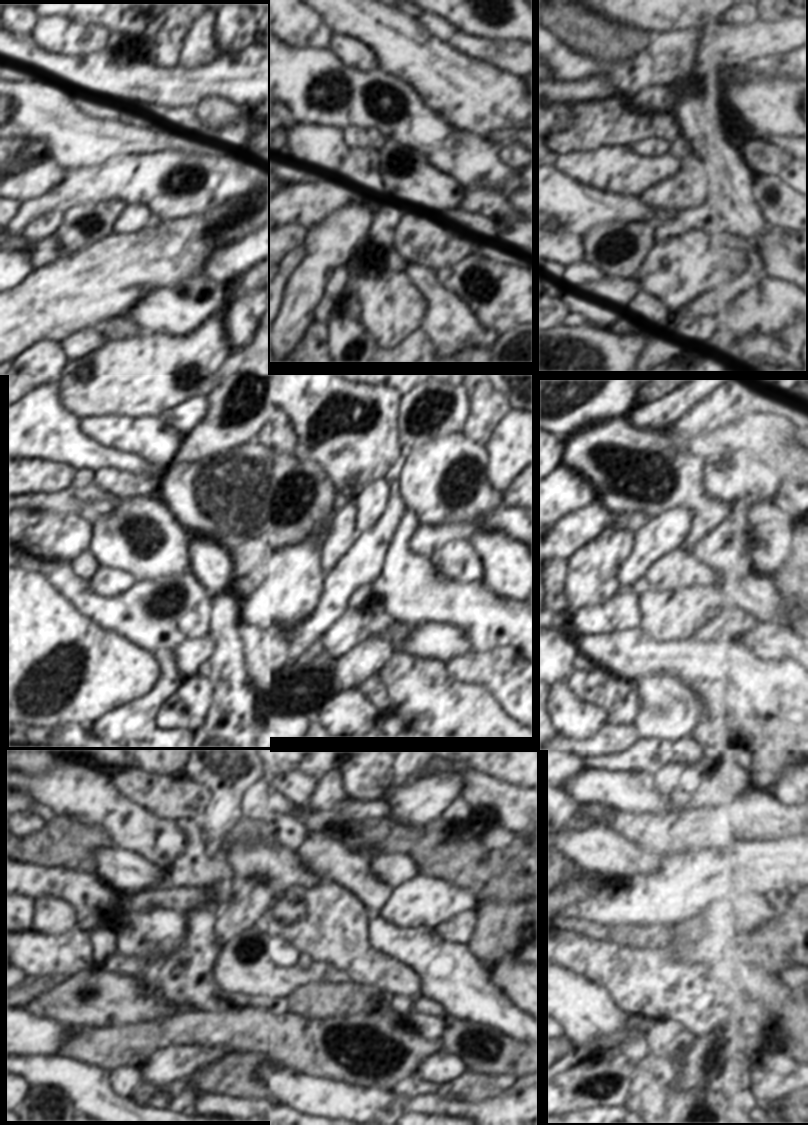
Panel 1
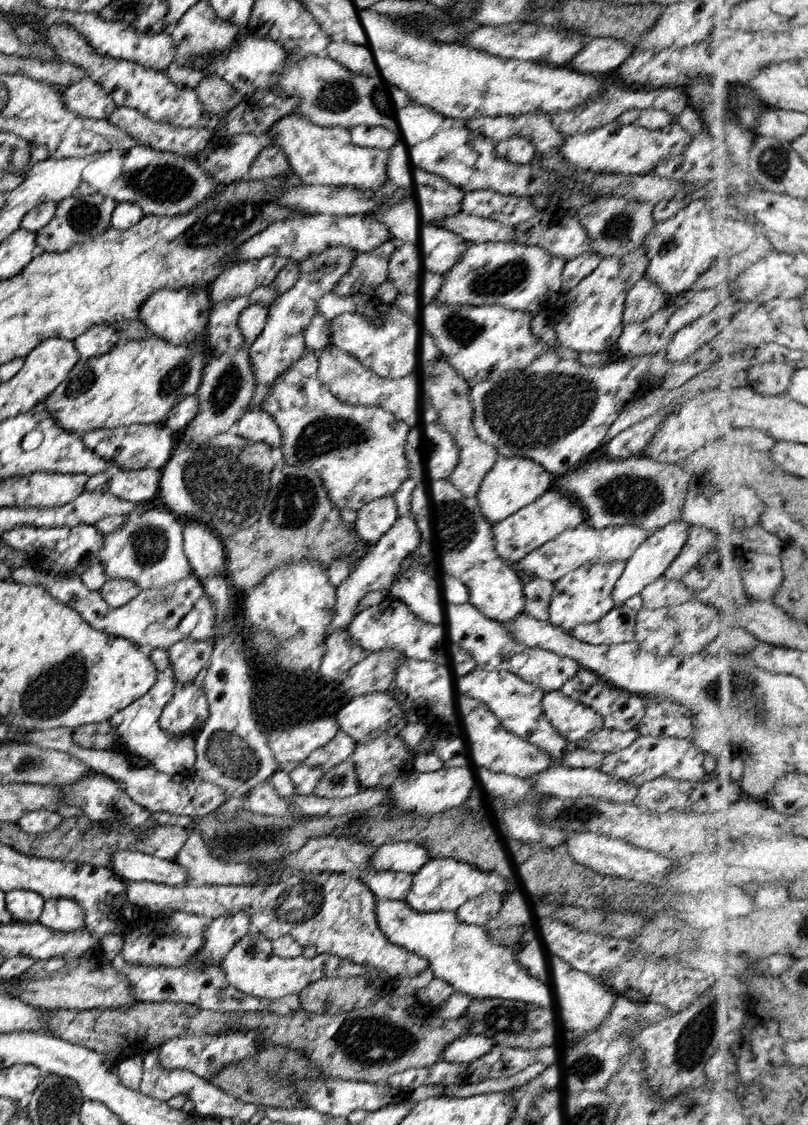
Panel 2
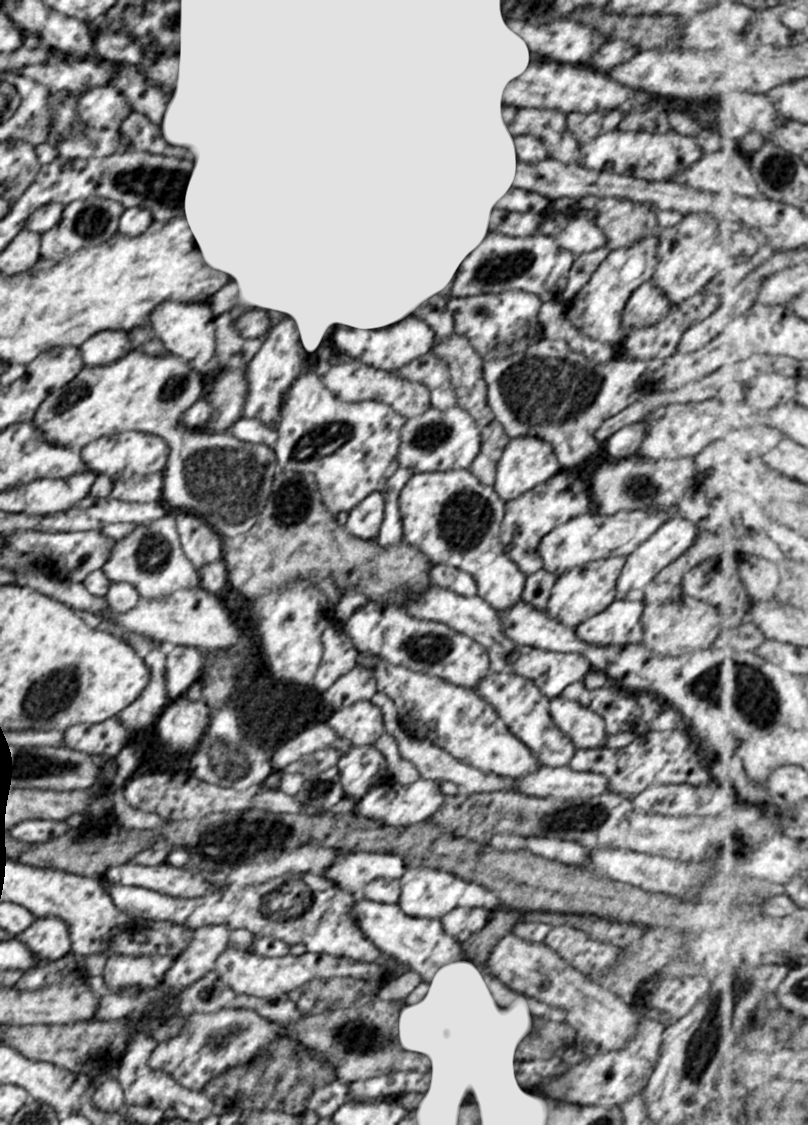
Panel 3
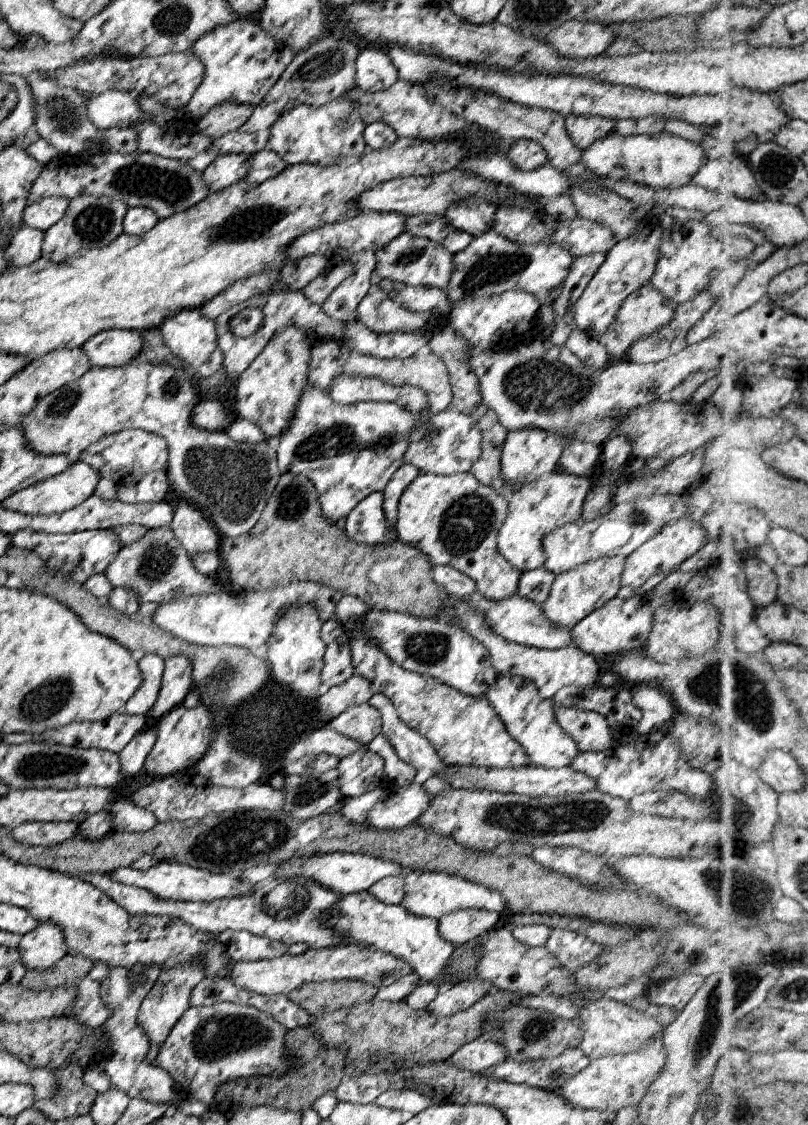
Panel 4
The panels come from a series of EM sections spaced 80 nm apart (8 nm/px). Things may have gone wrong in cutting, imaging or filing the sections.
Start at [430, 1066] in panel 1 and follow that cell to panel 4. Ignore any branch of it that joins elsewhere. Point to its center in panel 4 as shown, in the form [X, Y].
[476, 1056]

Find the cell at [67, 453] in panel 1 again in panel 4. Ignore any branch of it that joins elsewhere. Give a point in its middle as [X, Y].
[19, 467]

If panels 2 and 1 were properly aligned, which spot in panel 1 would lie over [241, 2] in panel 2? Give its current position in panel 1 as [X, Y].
[249, 14]

